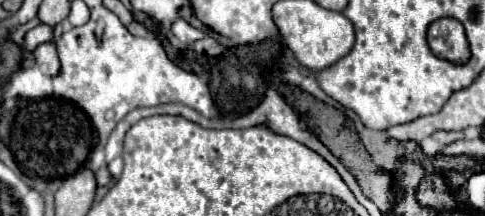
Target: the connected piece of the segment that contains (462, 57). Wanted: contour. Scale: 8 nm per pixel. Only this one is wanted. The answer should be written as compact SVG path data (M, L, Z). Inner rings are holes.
M439 18L429 26L427 32L429 48L435 56L451 60L451 62L465 62L469 58L469 44L465 38L463 24L455 18Z

